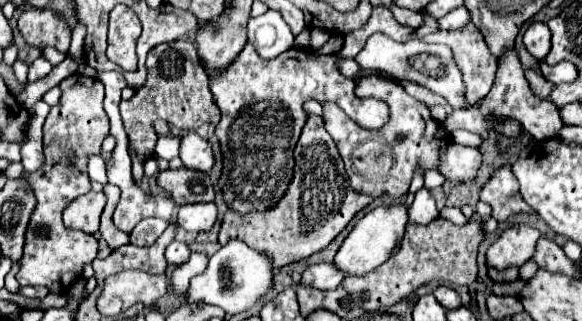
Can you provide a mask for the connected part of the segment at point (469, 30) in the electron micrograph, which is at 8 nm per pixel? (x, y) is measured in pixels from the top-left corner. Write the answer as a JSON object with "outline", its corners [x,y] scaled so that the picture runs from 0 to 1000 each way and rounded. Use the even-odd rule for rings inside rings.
{"outline":[[[804,72],[794,90],[753,97],[753,103],[732,109],[729,128],[732,134],[763,134],[763,140],[770,140],[780,159],[787,209],[790,209],[790,221],[797,227],[797,246],[801,246],[797,265],[801,265],[804,327],[821,327],[821,315],[828,315],[828,302],[835,302],[835,290],[842,283],[845,252],[849,252],[849,227],[852,227],[852,178],[842,165],[842,153],[838,153],[832,115],[828,115],[828,103],[821,97],[821,84],[814,72]]]}

